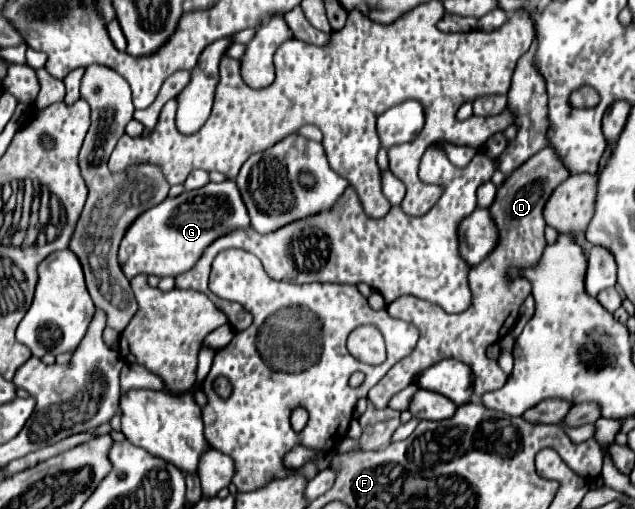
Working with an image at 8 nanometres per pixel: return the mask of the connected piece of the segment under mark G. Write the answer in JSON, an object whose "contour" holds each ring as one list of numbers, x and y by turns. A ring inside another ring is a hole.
{"contour":[[210,182,200,190,166,198,158,206,140,214,120,244,118,260,126,278,134,278,136,274,154,274,158,278,178,276,194,268,202,252,218,240,218,236,226,236,226,232,234,232,238,228,250,228,250,216,236,182]]}

